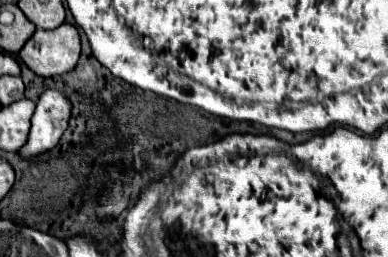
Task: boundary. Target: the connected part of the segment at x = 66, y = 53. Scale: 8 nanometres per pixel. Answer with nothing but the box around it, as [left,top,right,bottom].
[18,23,80,77]

